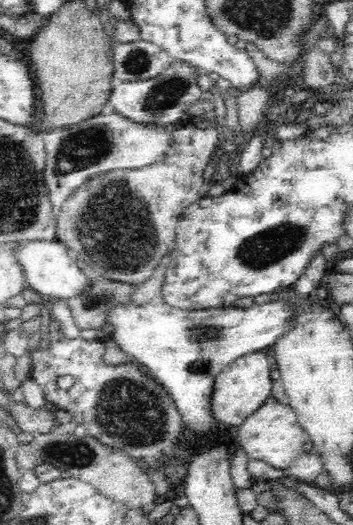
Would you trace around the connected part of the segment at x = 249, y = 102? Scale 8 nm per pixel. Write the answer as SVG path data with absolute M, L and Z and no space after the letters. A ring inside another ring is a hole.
M259 84L253 90L243 90L237 92L237 114L239 114L239 122L241 122L241 130L243 132L255 132L257 124L261 122L261 116L267 108L271 92L265 90L263 84Z

